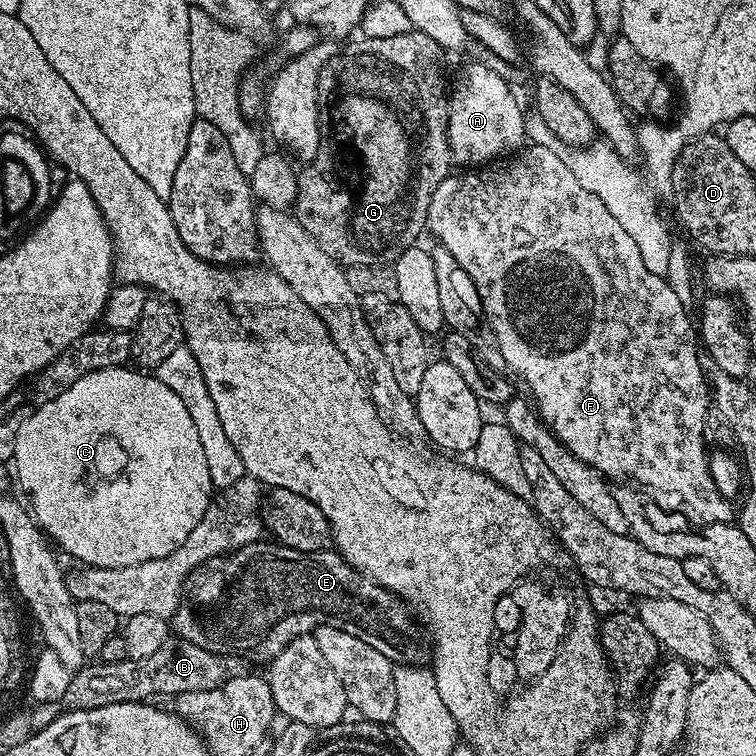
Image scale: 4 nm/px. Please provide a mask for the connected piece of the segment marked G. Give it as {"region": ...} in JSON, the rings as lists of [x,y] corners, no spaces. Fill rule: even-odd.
{"region":[[[410,31],[404,34],[397,34],[390,38],[372,38],[363,37],[358,40],[353,39],[353,44],[345,43],[343,47],[339,49],[336,57],[332,58],[328,65],[321,70],[320,81],[317,83],[317,106],[319,108],[320,118],[320,145],[318,146],[317,156],[311,160],[311,163],[305,163],[303,167],[299,169],[297,175],[297,196],[294,205],[294,215],[296,221],[304,227],[306,234],[310,234],[310,238],[314,238],[314,242],[318,242],[318,246],[322,246],[322,250],[326,250],[326,254],[330,254],[330,258],[334,258],[341,266],[347,266],[348,268],[378,268],[381,266],[392,266],[399,258],[401,254],[407,248],[415,245],[420,239],[420,231],[425,231],[428,223],[428,207],[430,202],[434,198],[434,190],[438,190],[438,186],[444,179],[453,171],[454,161],[452,158],[452,151],[448,145],[448,96],[446,95],[446,84],[444,88],[444,64],[440,61],[442,56],[442,49],[438,46],[438,42],[434,42],[434,38],[430,38],[430,34],[422,34],[418,31]],[[384,100],[396,100],[396,112],[387,104]]]}

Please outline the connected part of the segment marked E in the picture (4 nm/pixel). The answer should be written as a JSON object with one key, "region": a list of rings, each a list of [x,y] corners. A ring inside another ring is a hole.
{"region":[[[275,542],[264,543],[243,544],[235,552],[230,552],[227,556],[215,556],[212,560],[208,560],[205,564],[200,564],[194,569],[191,576],[188,577],[188,583],[186,585],[186,606],[177,608],[176,613],[170,618],[171,631],[177,637],[186,639],[188,642],[194,642],[195,645],[205,650],[210,650],[216,655],[238,656],[247,658],[249,661],[252,659],[268,662],[271,661],[273,656],[278,655],[294,638],[315,633],[321,624],[332,624],[335,628],[346,630],[346,634],[354,634],[354,638],[362,638],[362,642],[366,642],[366,646],[374,646],[374,650],[378,650],[378,654],[386,654],[386,658],[392,661],[393,665],[420,666],[429,659],[430,644],[426,639],[425,629],[414,619],[413,613],[410,611],[408,605],[398,599],[392,592],[382,586],[378,586],[378,582],[366,578],[357,568],[351,568],[340,557],[339,552],[335,550],[303,552],[302,550],[294,550],[293,548],[285,548],[284,545]]]}

